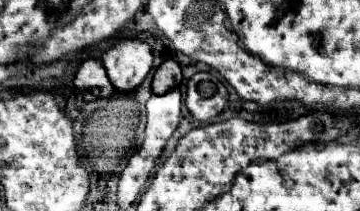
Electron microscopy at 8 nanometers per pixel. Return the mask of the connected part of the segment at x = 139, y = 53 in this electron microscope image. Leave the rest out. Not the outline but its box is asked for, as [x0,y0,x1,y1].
[101,39,153,93]

